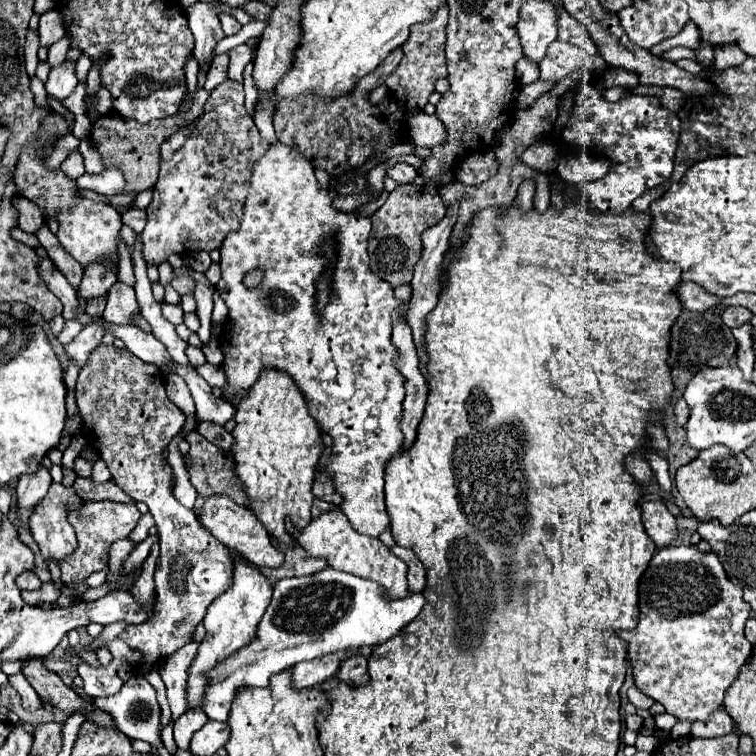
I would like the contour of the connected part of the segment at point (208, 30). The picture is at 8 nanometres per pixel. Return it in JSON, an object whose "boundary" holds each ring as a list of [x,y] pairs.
{"boundary":[[[197,1],[191,7],[187,7],[185,9],[187,23],[189,23],[189,29],[191,29],[193,37],[195,37],[195,51],[193,53],[195,53],[201,67],[211,63],[215,43],[225,37],[225,33],[221,29],[221,21],[219,21],[219,11],[227,11],[239,23],[251,21],[251,17],[245,11],[235,9],[235,7],[227,7],[225,3]]]}

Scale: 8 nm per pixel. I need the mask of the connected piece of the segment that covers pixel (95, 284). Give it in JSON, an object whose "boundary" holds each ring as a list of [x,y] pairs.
{"boundary":[[[95,263],[95,265],[87,265],[85,273],[83,273],[83,281],[79,283],[77,291],[79,295],[87,301],[87,299],[95,299],[101,295],[107,295],[109,287],[117,281],[115,269],[109,263]]]}

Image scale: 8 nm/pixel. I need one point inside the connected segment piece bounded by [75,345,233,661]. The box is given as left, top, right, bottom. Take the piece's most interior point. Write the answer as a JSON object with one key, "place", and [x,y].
{"place":[127,417]}

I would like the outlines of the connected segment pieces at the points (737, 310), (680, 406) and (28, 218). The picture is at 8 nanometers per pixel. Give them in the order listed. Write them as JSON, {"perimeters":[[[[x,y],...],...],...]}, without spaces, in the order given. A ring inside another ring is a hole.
{"perimeters":[[[[727,307],[725,311],[723,311],[723,315],[721,315],[721,319],[723,319],[723,323],[727,325],[727,327],[741,327],[743,323],[747,323],[749,319],[751,319],[753,315],[745,309],[745,307]]],[[[679,399],[679,401],[675,403],[673,413],[675,413],[675,421],[677,421],[679,425],[685,425],[685,423],[687,423],[687,417],[689,417],[689,407],[687,407],[685,399]]],[[[25,197],[15,199],[15,207],[19,211],[19,227],[27,233],[37,233],[39,227],[45,223],[39,207],[33,201],[27,201]]]]}

